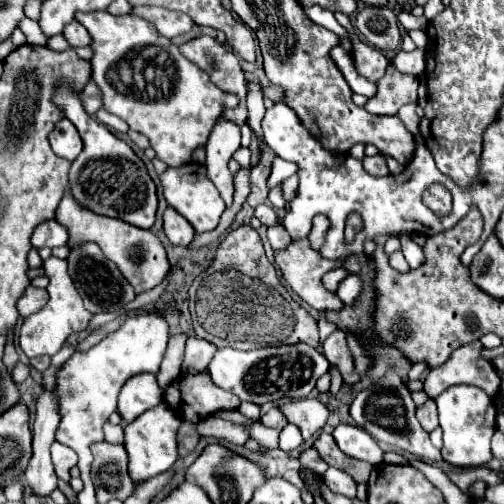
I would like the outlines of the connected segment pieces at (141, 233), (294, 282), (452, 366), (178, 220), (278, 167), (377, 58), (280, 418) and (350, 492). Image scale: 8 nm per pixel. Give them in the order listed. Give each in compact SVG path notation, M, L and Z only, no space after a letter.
M68 191L56 209L56 221L60 221L62 225L68 227L68 231L70 231L68 245L70 247L82 247L84 243L100 245L106 259L116 263L116 267L120 269L124 279L128 279L128 283L132 283L136 293L144 293L148 289L154 289L156 285L162 283L162 279L170 271L166 251L164 251L160 239L152 231L132 227L120 219L96 215L94 211L80 207L80 203L76 203L76 199L72 199L72 195L68 195Z
M298 239L298 241L292 241L286 249L282 251L274 251L274 259L276 259L276 267L282 271L282 277L284 281L292 287L292 291L304 301L308 303L310 307L314 307L316 311L340 311L344 305L342 301L338 299L338 295L334 293L328 293L324 287L322 287L322 281L320 277L324 273L328 273L330 269L336 269L336 267L342 267L346 257L344 259L336 259L336 261L330 261L330 259L324 259L320 257L318 251L312 249L310 241L308 239Z
M472 341L456 349L444 365L432 367L424 381L426 395L430 399L436 399L448 387L466 383L484 389L490 397L496 397L496 393L500 391L500 377L494 365L488 359L484 359L480 353L482 353L482 343Z
M168 207L164 211L164 233L172 245L188 247L194 239L194 227L174 207Z
M276 157L274 163L272 163L272 173L268 177L268 187L274 187L274 185L282 183L284 179L296 175L296 171L298 171L296 163L290 163L290 161L284 161L284 159Z
M352 43L352 54L356 69L370 81L382 79L384 73L386 73L386 67L390 65L388 55L367 44Z
M272 407L270 411L266 411L262 415L262 423L266 427L274 427L274 429L284 429L288 425L288 419L284 419L284 413L278 407Z
M328 467L328 471L322 475L322 479L334 493L340 493L346 497L356 497L356 481L348 473L344 473L336 467Z

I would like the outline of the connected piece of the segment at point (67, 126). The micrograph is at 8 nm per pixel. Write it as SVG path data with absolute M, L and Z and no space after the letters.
M60 119L56 123L54 131L50 133L50 145L52 145L56 155L60 155L68 161L74 161L76 155L80 155L80 151L84 147L76 127L68 119Z

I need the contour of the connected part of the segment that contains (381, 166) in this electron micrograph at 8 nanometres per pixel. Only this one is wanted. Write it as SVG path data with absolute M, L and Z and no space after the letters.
M384 155L364 157L364 161L362 161L362 163L364 163L364 169L366 169L370 175L374 175L374 177L384 177L384 175L390 175Z

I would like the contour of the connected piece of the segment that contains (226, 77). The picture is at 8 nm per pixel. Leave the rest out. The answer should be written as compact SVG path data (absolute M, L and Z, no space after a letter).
M202 35L202 37L196 37L196 39L188 41L188 43L184 43L184 45L180 47L180 51L184 53L186 59L190 59L190 61L196 63L202 71L206 71L206 73L210 75L210 81L212 81L216 87L220 87L224 93L234 93L234 95L238 97L238 105L236 105L234 109L224 107L222 117L228 119L228 121L232 121L232 123L236 123L238 127L242 127L242 125L246 123L246 91L248 91L248 87L246 87L246 79L244 79L244 71L242 71L242 67L240 67L238 55L236 55L230 47L218 43L218 41L216 41L214 37L210 37L210 35Z

